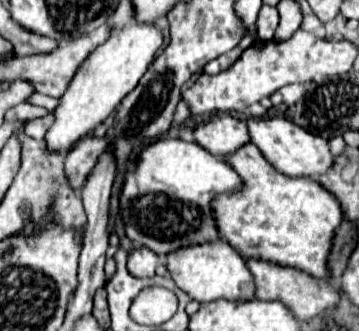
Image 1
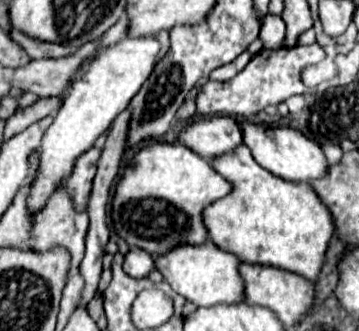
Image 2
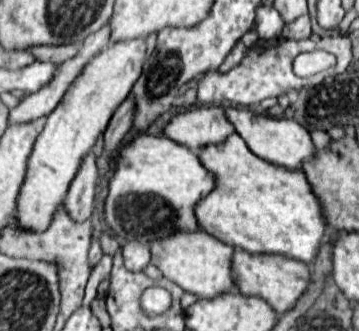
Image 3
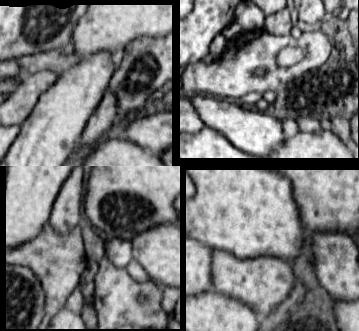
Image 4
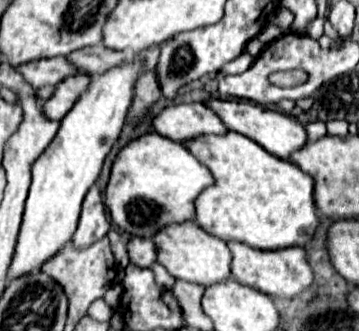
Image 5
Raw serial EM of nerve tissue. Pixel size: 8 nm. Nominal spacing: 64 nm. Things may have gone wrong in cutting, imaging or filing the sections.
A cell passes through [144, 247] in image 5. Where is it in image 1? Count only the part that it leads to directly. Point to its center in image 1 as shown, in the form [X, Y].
[142, 262]

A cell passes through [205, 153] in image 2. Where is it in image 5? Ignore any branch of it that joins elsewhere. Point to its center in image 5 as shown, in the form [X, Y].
[181, 123]

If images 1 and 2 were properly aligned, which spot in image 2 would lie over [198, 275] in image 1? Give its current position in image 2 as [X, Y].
[196, 281]

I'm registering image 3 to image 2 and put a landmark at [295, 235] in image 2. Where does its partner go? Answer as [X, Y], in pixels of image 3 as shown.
[295, 226]

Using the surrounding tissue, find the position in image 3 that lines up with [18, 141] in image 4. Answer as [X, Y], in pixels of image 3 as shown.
[44, 134]

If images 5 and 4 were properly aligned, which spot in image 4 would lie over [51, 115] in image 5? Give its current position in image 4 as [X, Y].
[12, 120]

